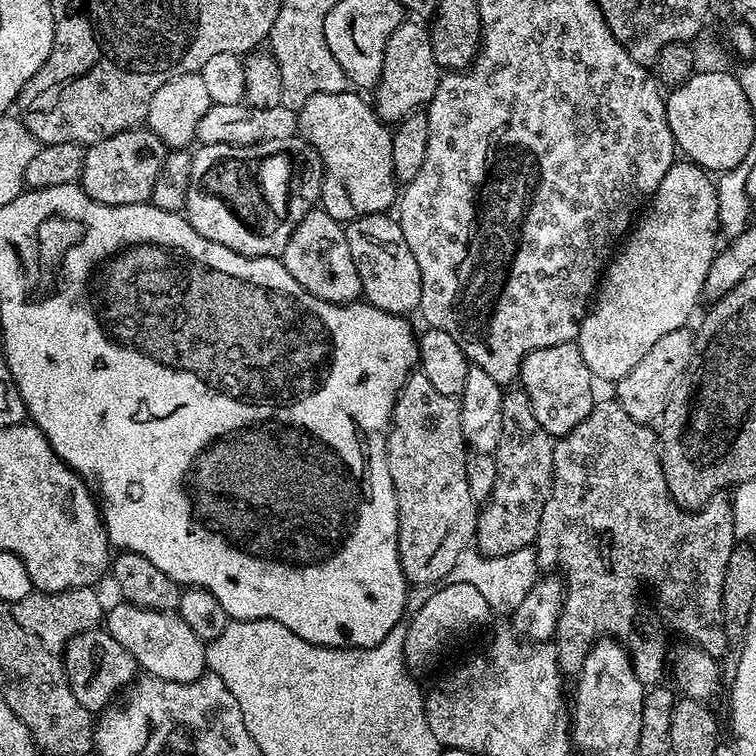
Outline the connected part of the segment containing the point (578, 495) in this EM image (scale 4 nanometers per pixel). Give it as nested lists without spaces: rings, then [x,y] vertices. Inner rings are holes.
[[[615,398],[608,400],[597,399],[592,405],[590,414],[570,430],[570,434],[559,437],[553,443],[552,453],[554,462],[552,463],[552,492],[544,497],[544,509],[542,510],[542,522],[536,535],[535,549],[539,567],[544,570],[552,570],[557,564],[561,568],[564,581],[564,604],[561,606],[556,623],[556,635],[554,637],[554,647],[556,649],[556,660],[560,663],[561,673],[579,673],[582,662],[586,662],[586,654],[596,645],[596,641],[601,638],[615,638],[620,641],[628,650],[628,656],[634,666],[634,674],[638,674],[638,682],[646,686],[660,686],[666,680],[666,648],[664,652],[664,640],[660,636],[651,636],[644,632],[640,625],[640,592],[636,587],[639,584],[649,584],[652,587],[652,596],[656,599],[656,608],[660,611],[660,616],[680,635],[687,643],[698,646],[710,656],[723,657],[728,651],[726,634],[722,626],[722,578],[726,578],[726,562],[730,562],[730,554],[733,548],[737,547],[738,537],[734,530],[734,518],[732,517],[732,501],[727,495],[712,496],[698,510],[685,510],[679,508],[674,501],[670,490],[666,486],[666,478],[662,474],[662,462],[660,461],[660,449],[658,447],[658,436],[649,425],[634,422],[626,410]]]

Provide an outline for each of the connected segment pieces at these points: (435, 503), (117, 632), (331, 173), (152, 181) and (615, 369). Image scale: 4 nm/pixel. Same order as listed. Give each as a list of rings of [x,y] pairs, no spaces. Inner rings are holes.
[[[413,370],[396,395],[388,430],[388,469],[398,502],[398,554],[409,585],[436,586],[444,582],[458,556],[473,543],[478,505],[470,498],[470,486],[466,482],[468,453],[462,434],[459,399],[442,394],[426,379],[426,374]]]
[[[119,602],[106,612],[106,630],[136,660],[141,673],[166,682],[197,680],[206,670],[206,644],[176,612],[159,612]]]
[[[355,91],[338,94],[314,94],[298,110],[300,116],[299,135],[307,140],[315,150],[322,165],[323,180],[320,183],[319,207],[324,209],[330,218],[347,222],[375,212],[387,213],[388,207],[398,200],[398,181],[394,174],[394,158],[392,157],[393,129],[376,115],[376,109],[368,104]]]
[[[147,126],[131,128],[122,134],[114,134],[96,144],[87,145],[78,183],[86,195],[103,204],[147,204],[152,199],[165,155],[166,145],[162,138],[158,138],[158,134],[154,134]]]
[[[680,158],[672,163],[670,170],[666,170],[666,178],[662,178],[658,190],[647,201],[644,214],[641,220],[639,217],[635,221],[634,227],[611,257],[595,293],[594,303],[584,313],[584,321],[574,341],[582,350],[582,359],[597,381],[621,380],[630,374],[632,367],[650,351],[650,346],[654,346],[658,338],[662,338],[662,334],[670,334],[670,330],[678,330],[689,323],[696,303],[702,300],[704,279],[718,251],[716,185],[713,177],[691,160]]]

